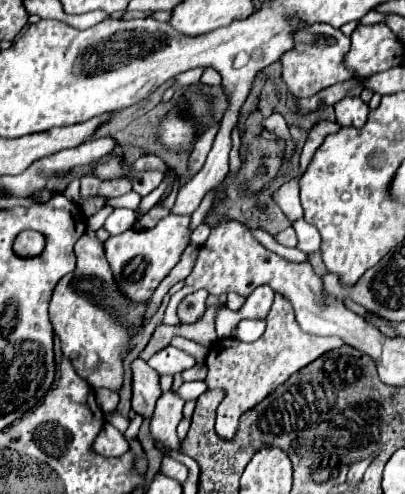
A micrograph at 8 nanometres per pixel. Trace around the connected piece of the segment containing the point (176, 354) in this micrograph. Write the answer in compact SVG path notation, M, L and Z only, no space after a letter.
M170 345L168 349L158 351L148 361L148 365L152 369L156 369L160 375L176 375L176 373L182 373L182 371L194 367L196 365L196 359L190 353L186 353L186 351Z

